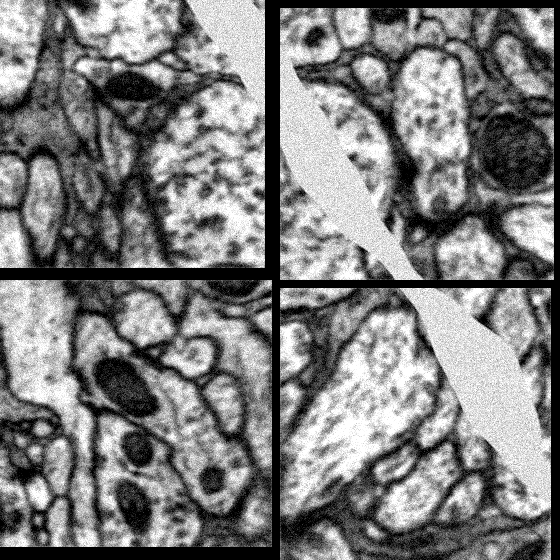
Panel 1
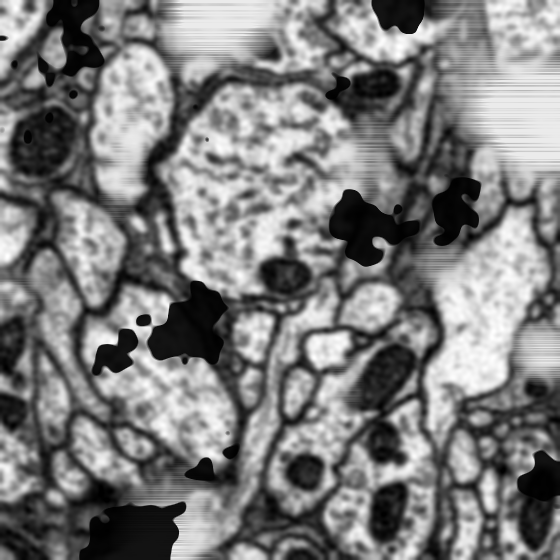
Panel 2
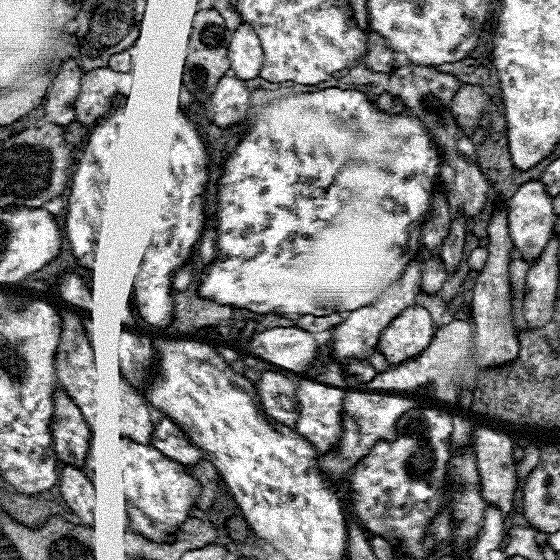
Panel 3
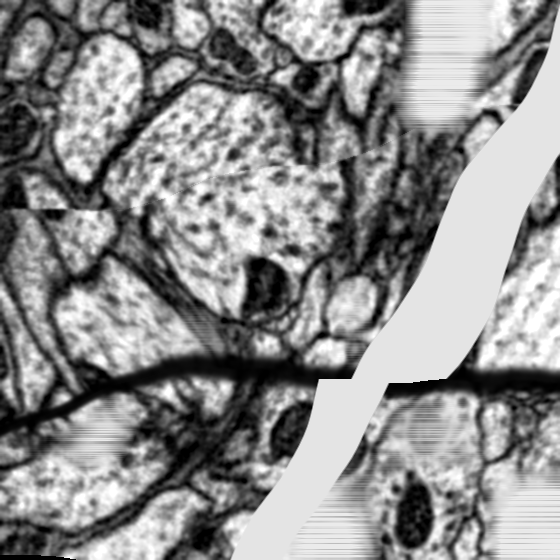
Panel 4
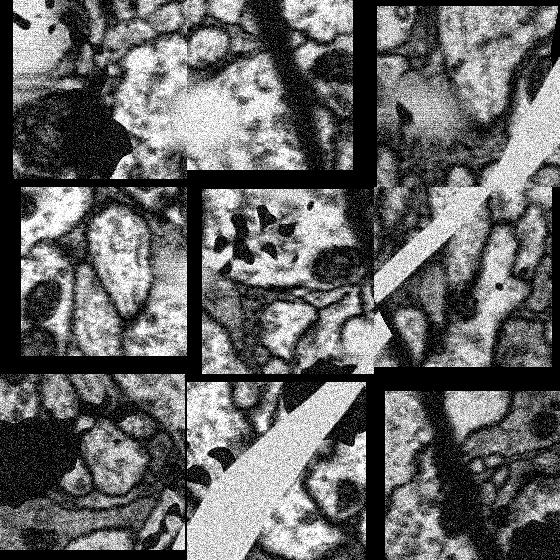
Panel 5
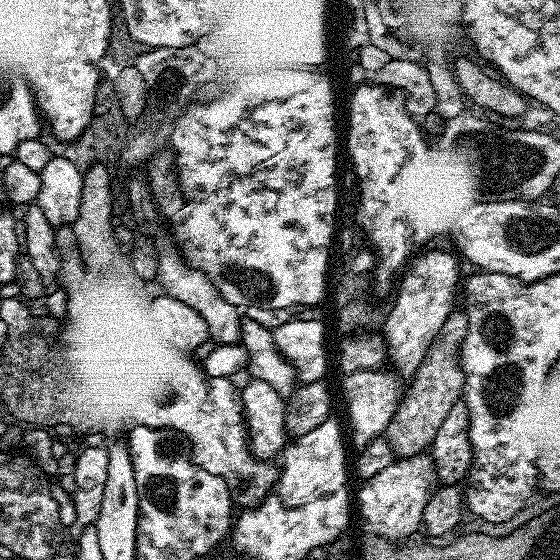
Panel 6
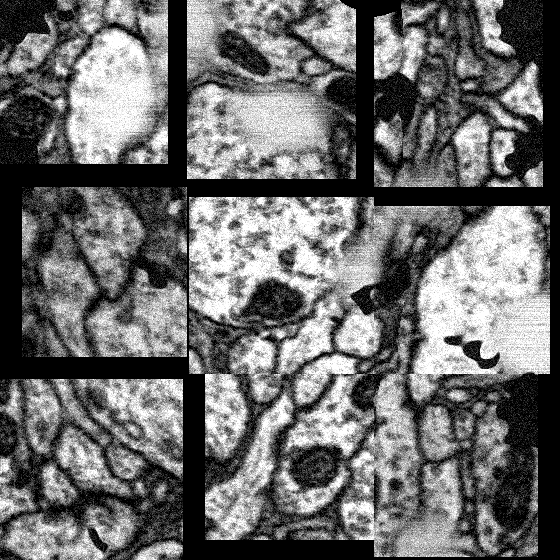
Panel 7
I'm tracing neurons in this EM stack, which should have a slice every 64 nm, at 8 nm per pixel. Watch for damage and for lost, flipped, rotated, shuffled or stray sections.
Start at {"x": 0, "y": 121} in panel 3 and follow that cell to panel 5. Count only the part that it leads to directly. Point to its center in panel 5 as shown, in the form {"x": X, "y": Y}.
{"x": 62, "y": 37}

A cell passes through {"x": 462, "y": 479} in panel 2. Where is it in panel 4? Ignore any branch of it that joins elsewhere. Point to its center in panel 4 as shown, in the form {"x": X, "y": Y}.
{"x": 497, "y": 418}

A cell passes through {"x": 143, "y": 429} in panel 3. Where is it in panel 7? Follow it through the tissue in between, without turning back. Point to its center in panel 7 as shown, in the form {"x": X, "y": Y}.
{"x": 70, "y": 288}

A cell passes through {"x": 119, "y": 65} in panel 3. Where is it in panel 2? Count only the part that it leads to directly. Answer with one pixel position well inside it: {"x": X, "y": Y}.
{"x": 140, "y": 27}

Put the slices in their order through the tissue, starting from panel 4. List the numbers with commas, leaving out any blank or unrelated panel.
4, 7, 2, 1, 5, 6, 3

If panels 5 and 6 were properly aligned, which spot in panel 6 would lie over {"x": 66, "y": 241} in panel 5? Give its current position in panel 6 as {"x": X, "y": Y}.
{"x": 486, "y": 274}

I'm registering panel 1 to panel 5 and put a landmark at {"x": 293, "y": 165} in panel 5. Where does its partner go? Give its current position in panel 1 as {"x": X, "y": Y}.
{"x": 226, "y": 201}

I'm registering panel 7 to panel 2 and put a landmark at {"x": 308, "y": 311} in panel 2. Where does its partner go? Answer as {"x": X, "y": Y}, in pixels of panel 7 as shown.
{"x": 309, "y": 337}

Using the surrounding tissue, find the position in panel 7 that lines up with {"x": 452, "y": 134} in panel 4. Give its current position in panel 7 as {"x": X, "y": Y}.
{"x": 445, "y": 126}

